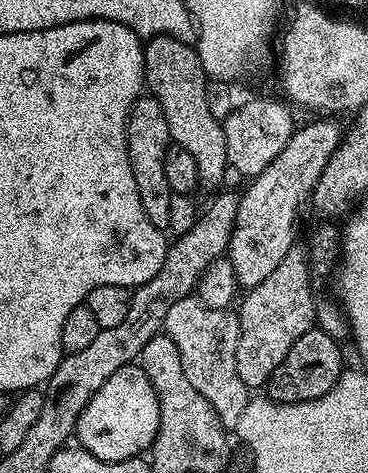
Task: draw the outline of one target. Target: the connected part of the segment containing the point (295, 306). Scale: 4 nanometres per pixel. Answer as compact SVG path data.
M294 245L279 261L275 273L259 281L259 285L248 288L240 300L241 311L236 312L239 321L239 349L235 353L235 365L243 385L251 389L264 388L269 378L283 365L291 345L303 337L303 333L314 330L317 318L317 303L313 299L313 283L309 280L310 256L301 245Z

